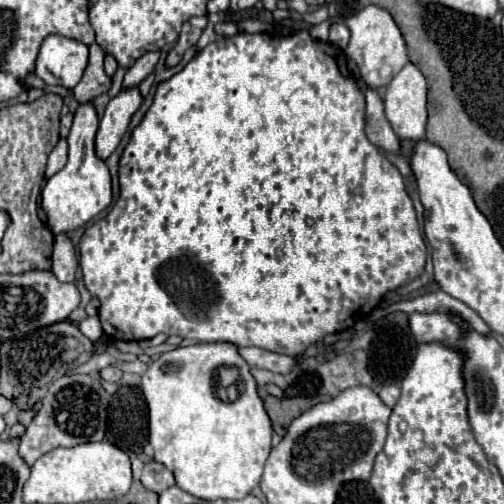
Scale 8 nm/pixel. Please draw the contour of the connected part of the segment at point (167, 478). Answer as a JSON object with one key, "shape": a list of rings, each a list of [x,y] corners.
{"shape":[[[149,461],[141,473],[141,483],[145,489],[161,493],[175,485],[175,475],[165,465],[157,461]]]}

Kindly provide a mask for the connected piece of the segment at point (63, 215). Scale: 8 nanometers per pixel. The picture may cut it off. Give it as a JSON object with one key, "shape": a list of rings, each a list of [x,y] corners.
{"shape":[[[91,103],[81,105],[75,111],[73,127],[67,137],[69,143],[69,161],[67,165],[55,173],[41,191],[41,207],[45,209],[49,217],[49,227],[53,233],[67,233],[81,225],[85,225],[89,219],[93,219],[97,213],[107,209],[113,201],[113,189],[111,189],[111,173],[103,159],[95,153],[95,133],[99,127],[97,113]]]}

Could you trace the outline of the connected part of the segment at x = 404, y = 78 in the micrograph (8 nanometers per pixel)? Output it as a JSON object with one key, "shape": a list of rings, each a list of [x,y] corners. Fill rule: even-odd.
{"shape":[[[411,61],[387,85],[385,115],[399,137],[413,141],[425,137],[427,81]]]}

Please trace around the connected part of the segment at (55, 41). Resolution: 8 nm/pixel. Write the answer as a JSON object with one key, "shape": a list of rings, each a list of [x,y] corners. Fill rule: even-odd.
{"shape":[[[49,35],[43,41],[35,75],[41,77],[47,85],[73,89],[81,81],[87,63],[89,47],[85,43],[61,35]]]}

